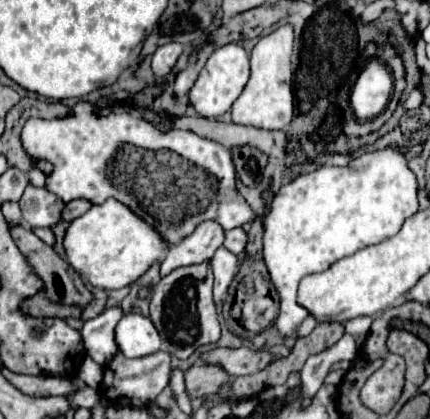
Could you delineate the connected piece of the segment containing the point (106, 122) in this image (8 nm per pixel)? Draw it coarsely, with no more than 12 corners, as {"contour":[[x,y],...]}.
{"contour":[[77,101],[27,119],[63,203],[117,199],[169,247],[257,219],[229,149]]}

